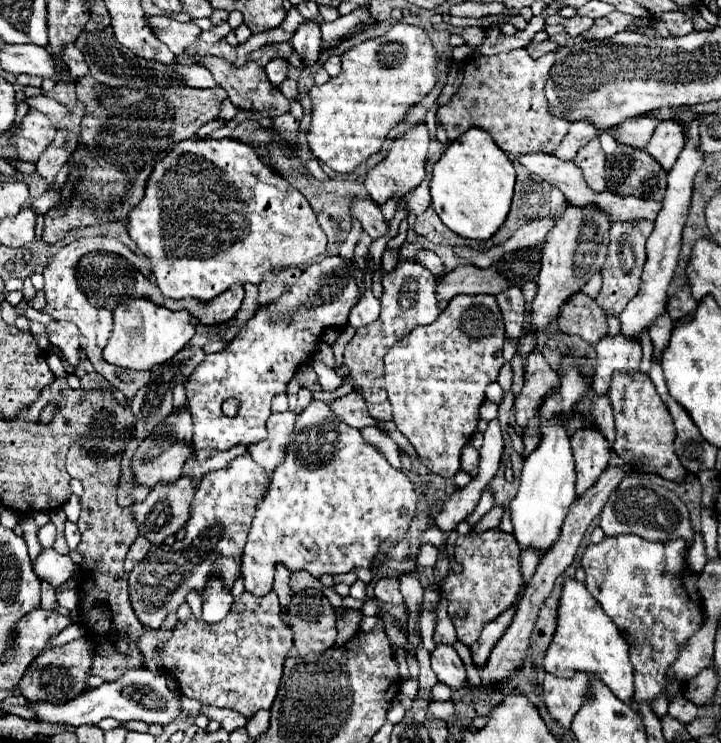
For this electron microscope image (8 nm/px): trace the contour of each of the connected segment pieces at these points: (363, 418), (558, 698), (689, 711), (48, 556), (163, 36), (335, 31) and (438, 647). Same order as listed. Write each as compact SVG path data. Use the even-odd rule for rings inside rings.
M349 393L341 399L329 401L329 407L333 407L333 411L337 411L337 417L341 421L345 421L347 425L351 425L355 429L375 425L375 419L365 411L365 403L355 393Z
M545 673L543 697L547 711L561 727L571 727L571 719L581 707L581 699L587 693L587 675L573 675L573 679L559 679Z
M683 695L677 697L673 703L669 703L669 713L673 719L677 719L683 725L689 725L699 717L699 707L695 707L691 701L687 701Z
M45 549L37 559L33 559L33 569L39 579L49 581L53 587L71 579L71 559L57 553L55 549Z
M147 17L147 23L159 41L163 41L175 55L193 45L201 35L201 27L197 27L193 21L179 23L169 17Z
M359 7L353 13L339 17L337 21L331 21L331 23L325 21L325 23L321 23L323 41L329 43L331 47L335 47L339 43L339 39L353 35L353 31L359 23L371 23L371 21L373 21L373 15L367 11L367 7Z
M435 643L435 649L431 651L431 669L435 671L437 679L441 683L447 683L451 689L459 689L467 681L465 665L453 645Z

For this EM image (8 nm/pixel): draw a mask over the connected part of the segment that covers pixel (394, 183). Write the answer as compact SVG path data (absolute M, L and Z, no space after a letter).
M425 123L411 125L401 137L391 139L391 147L387 151L387 157L373 167L365 177L365 187L369 195L375 199L375 203L385 203L393 195L407 195L411 189L415 189L423 177L425 177L425 155L429 147L429 129Z

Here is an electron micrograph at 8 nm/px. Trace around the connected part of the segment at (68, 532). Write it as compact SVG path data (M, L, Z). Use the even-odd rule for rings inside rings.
M67 521L67 523L65 523L65 539L67 539L67 545L69 545L71 549L77 549L79 539L81 539L77 523L71 523L71 521Z

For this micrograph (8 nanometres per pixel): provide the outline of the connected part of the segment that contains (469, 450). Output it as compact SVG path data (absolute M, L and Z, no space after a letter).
M467 443L461 453L461 469L471 475L477 475L477 465L479 465L479 451L471 443Z

